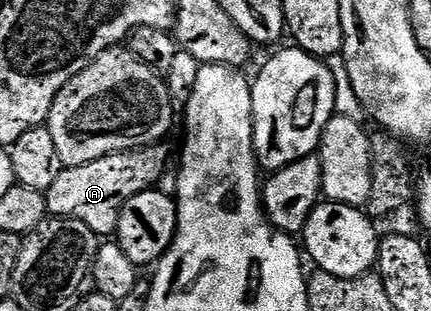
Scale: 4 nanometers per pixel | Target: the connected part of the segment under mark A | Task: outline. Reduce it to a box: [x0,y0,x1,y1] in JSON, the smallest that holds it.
[45,143,169,237]

